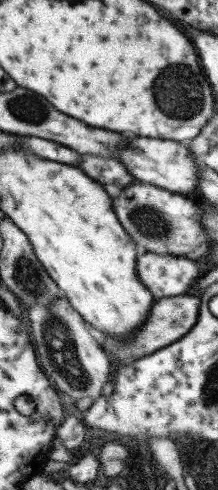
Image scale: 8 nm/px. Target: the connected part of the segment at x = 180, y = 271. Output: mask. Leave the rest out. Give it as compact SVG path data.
M153 252L139 254L136 271L157 299L195 293L202 276L198 260Z

